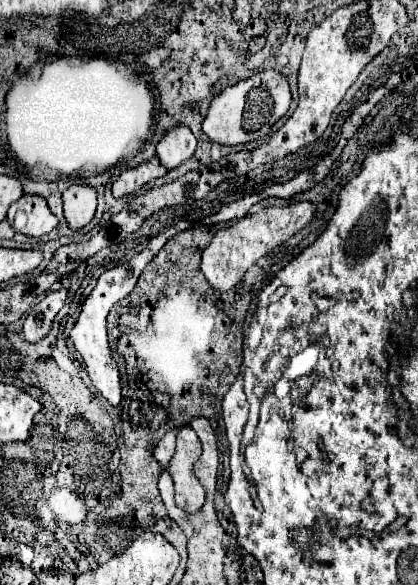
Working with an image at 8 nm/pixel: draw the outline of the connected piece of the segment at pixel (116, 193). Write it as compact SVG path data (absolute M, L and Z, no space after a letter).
M152 158L146 164L140 164L136 168L130 168L120 174L120 178L112 184L112 196L114 198L124 198L128 194L134 194L140 190L144 184L164 176L168 170L158 162L158 158Z

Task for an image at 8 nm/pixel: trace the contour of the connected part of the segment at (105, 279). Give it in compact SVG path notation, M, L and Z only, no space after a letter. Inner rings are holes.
M172 226L170 230L166 230L166 232L158 234L158 236L154 236L154 238L148 242L148 246L146 246L140 254L136 254L130 262L126 262L126 264L122 264L122 266L116 266L116 268L112 268L112 270L106 270L106 272L98 278L96 288L92 290L92 294L84 300L80 318L78 318L78 322L74 324L74 328L70 330L70 340L72 340L74 348L82 354L82 358L84 358L84 368L86 368L86 372L88 372L88 376L90 376L94 388L96 388L112 406L118 406L118 404L120 404L120 378L118 378L118 366L116 366L116 362L114 362L114 358L112 358L112 352L110 352L110 346L108 346L106 316L108 316L108 312L110 312L110 308L112 308L114 304L118 304L122 298L126 298L126 296L134 290L136 280L138 280L140 272L144 270L144 266L154 260L154 256L164 248L164 244L166 244L176 232L178 232L176 226Z

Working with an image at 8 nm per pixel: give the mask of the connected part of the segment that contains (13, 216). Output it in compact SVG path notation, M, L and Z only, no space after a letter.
M24 194L8 210L10 226L26 236L44 236L58 226L58 218L50 212L42 196Z

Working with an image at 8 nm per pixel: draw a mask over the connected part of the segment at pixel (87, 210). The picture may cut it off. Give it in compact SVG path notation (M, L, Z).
M70 186L64 190L64 218L70 230L84 228L96 212L96 190L90 186Z

